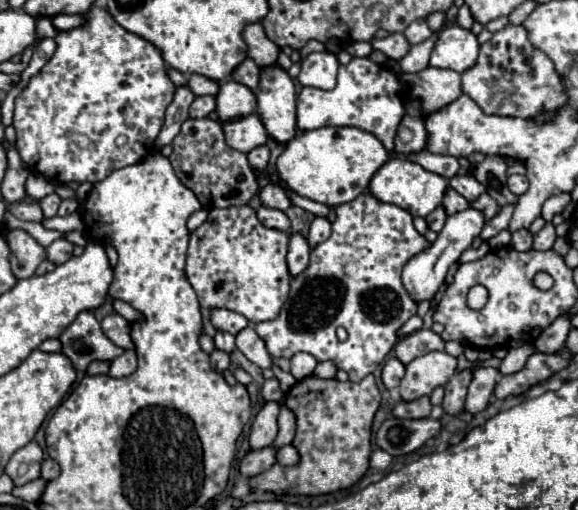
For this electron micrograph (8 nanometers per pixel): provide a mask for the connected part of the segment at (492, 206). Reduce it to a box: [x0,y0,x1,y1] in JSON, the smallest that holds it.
[471,193,499,219]

